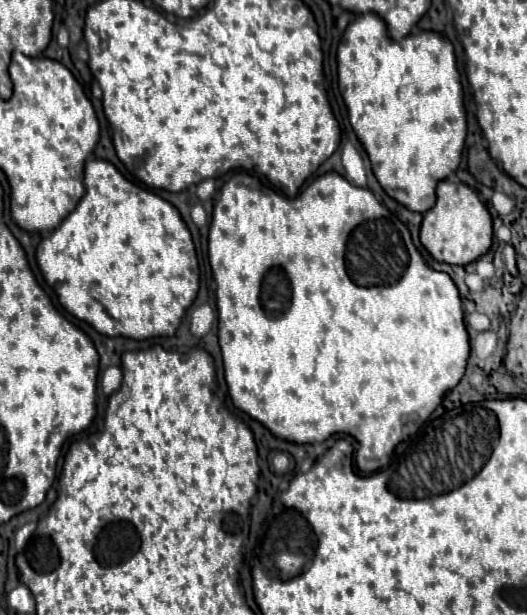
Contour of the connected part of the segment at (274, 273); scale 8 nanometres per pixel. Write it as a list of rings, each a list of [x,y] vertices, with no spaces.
[[[246,172],[234,174],[220,190],[220,198],[214,202],[212,224],[208,232],[208,262],[218,284],[216,308],[218,308],[218,344],[224,360],[224,378],[232,404],[264,424],[276,438],[294,444],[324,442],[332,434],[350,434],[358,442],[356,466],[364,474],[378,472],[390,462],[390,456],[402,440],[412,436],[426,418],[436,410],[446,392],[450,392],[466,370],[470,356],[468,332],[464,326],[464,310],[460,294],[448,274],[436,272],[422,260],[420,252],[412,244],[408,228],[392,216],[370,190],[352,186],[336,172],[318,176],[302,194],[286,198],[270,192],[260,184],[260,178]]]

